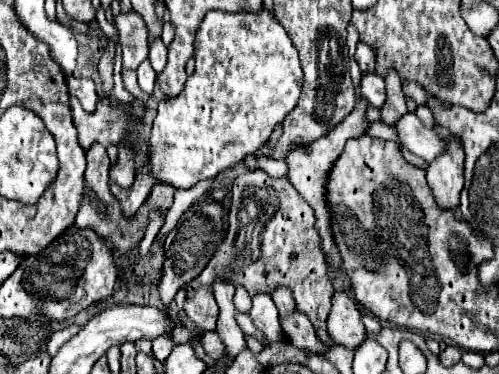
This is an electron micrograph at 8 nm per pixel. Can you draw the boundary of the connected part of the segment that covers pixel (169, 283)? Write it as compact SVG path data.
M206 200L198 208L186 210L182 214L182 218L178 220L178 224L174 226L174 230L168 234L168 238L164 242L166 262L164 262L164 270L162 270L162 280L158 284L160 298L164 304L170 304L174 300L176 290L180 286L186 286L188 282L192 282L204 270L204 266L212 258L216 246L220 246L220 242L224 238L224 224L226 222L222 222L222 218L226 218L222 212L222 206L218 202Z

